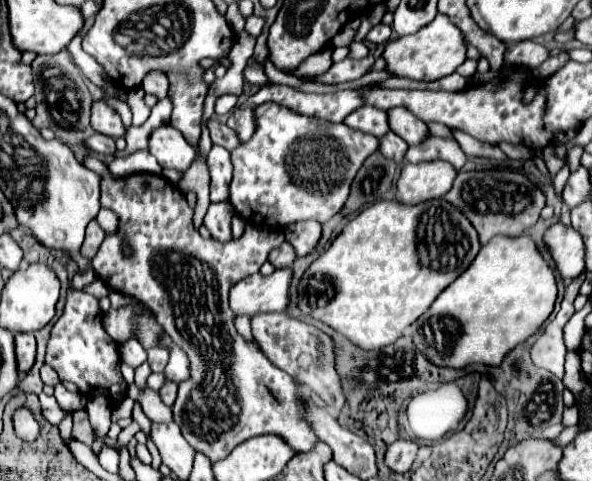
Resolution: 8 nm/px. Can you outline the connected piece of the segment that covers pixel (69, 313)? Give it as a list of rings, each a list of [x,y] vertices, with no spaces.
[[[69,289],[65,311],[51,329],[45,363],[57,371],[61,381],[75,383],[85,397],[103,393],[111,401],[119,401],[127,393],[127,383],[121,375],[119,345],[115,339],[109,339],[107,331],[101,325],[99,301],[83,291]]]

